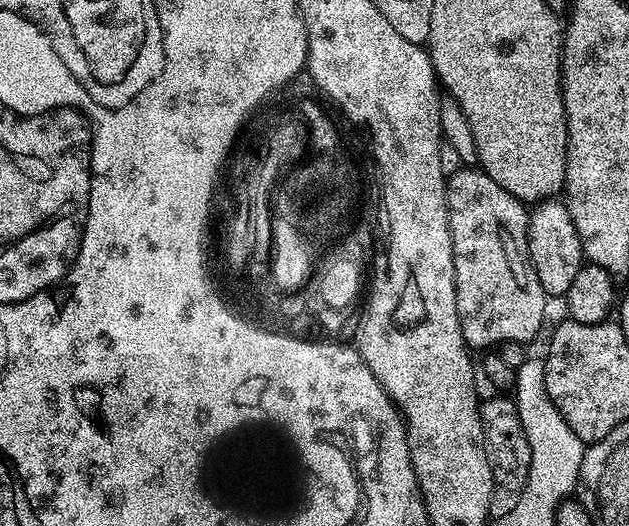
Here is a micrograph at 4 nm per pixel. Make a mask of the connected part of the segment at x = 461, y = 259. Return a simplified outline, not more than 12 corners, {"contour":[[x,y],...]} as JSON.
{"contour":[[479,168],[448,175],[470,347],[529,341],[547,296],[527,210]]}

